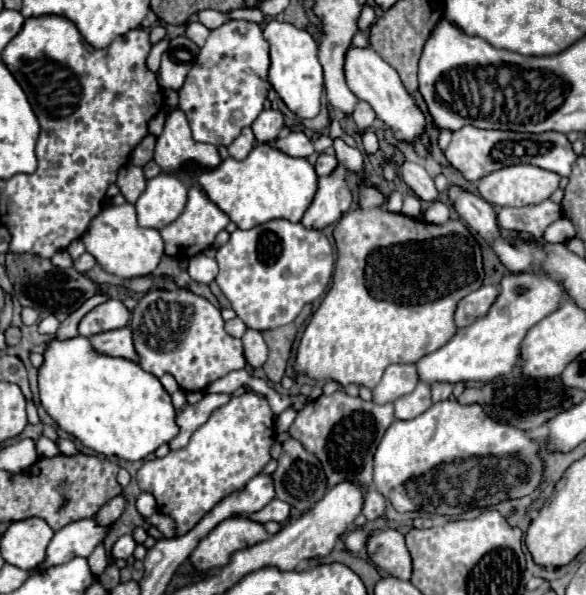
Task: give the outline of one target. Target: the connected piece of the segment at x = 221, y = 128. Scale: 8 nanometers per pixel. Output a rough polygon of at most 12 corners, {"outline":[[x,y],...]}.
{"outline":[[262,28],[212,30],[178,90],[194,140],[228,146],[270,90]]}

